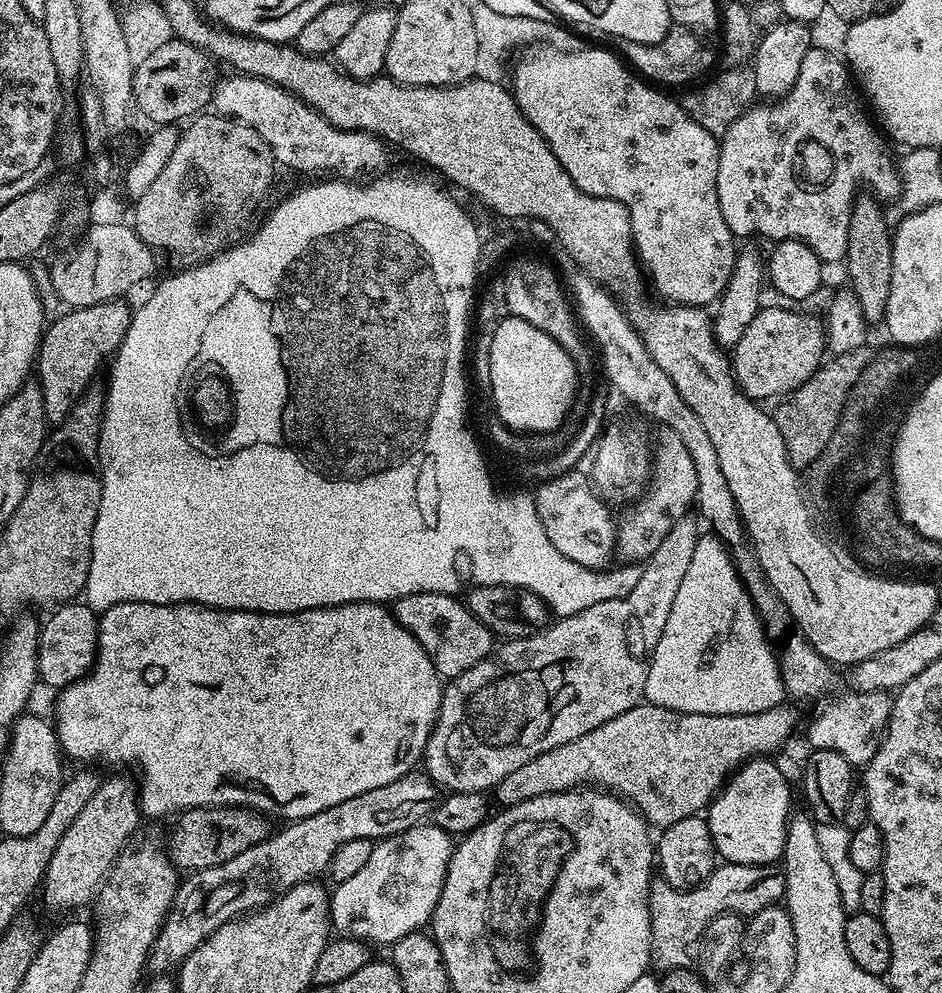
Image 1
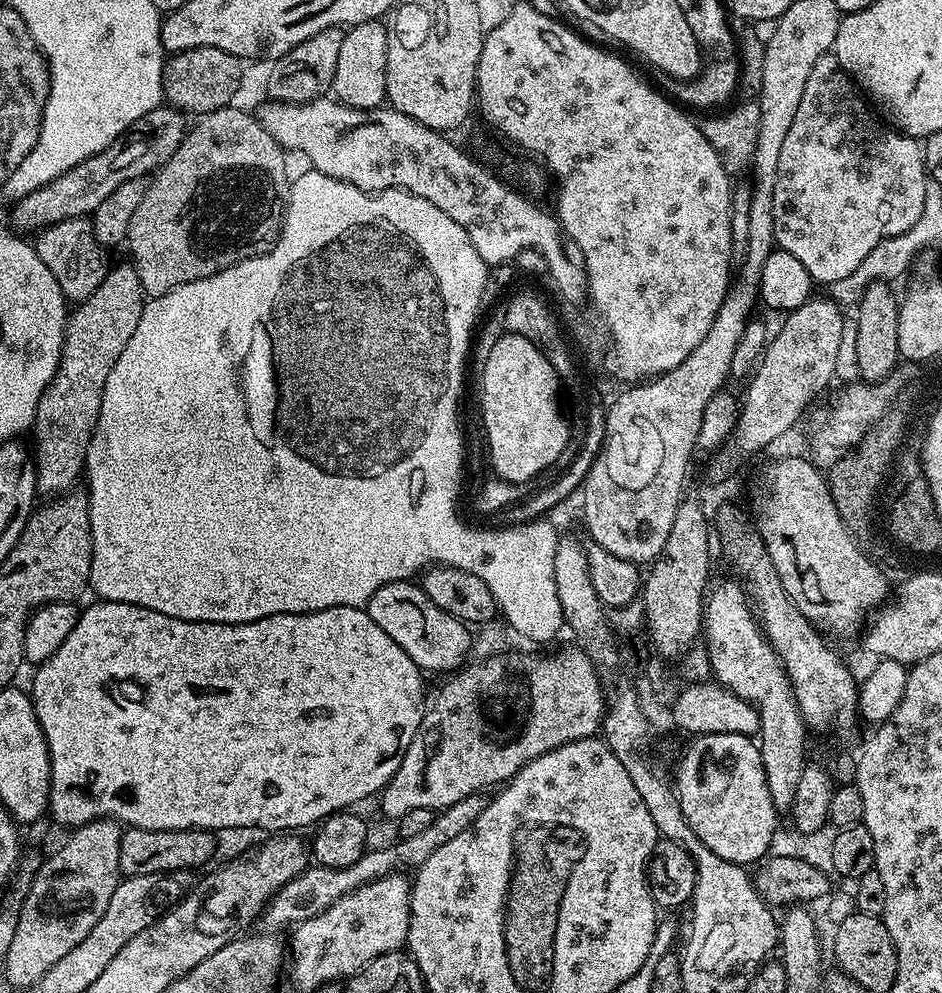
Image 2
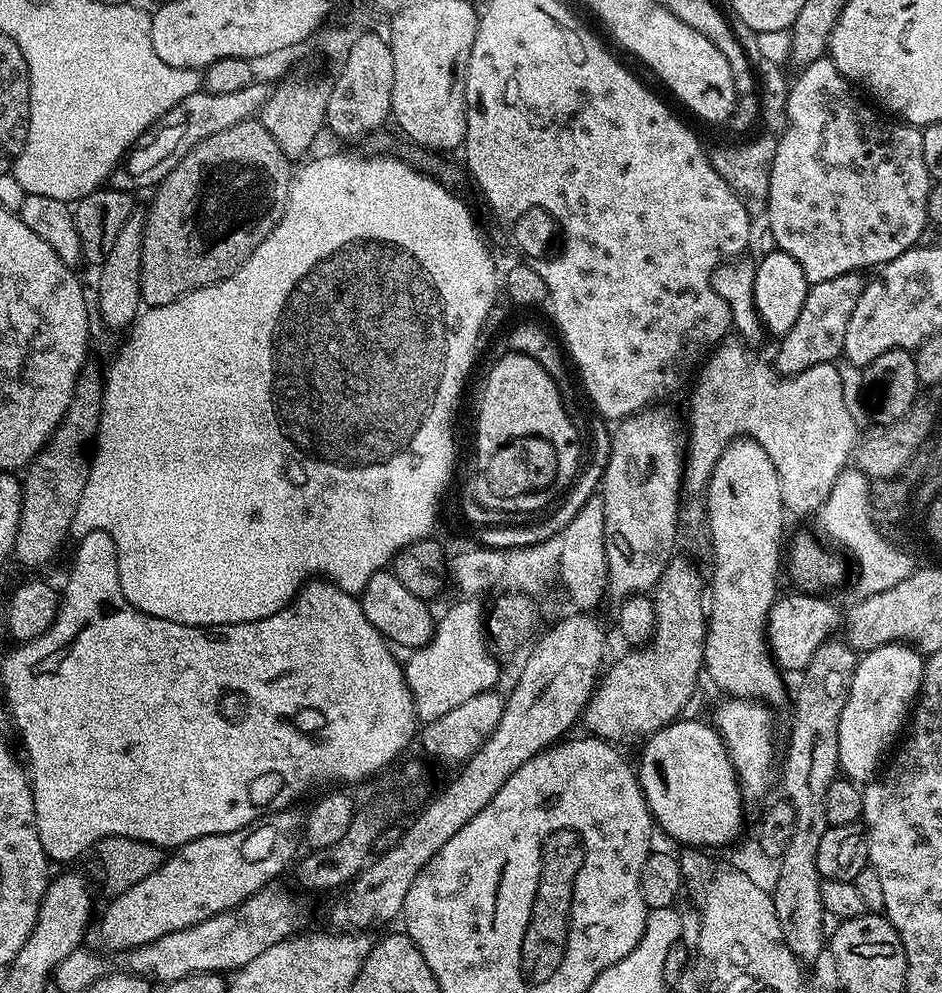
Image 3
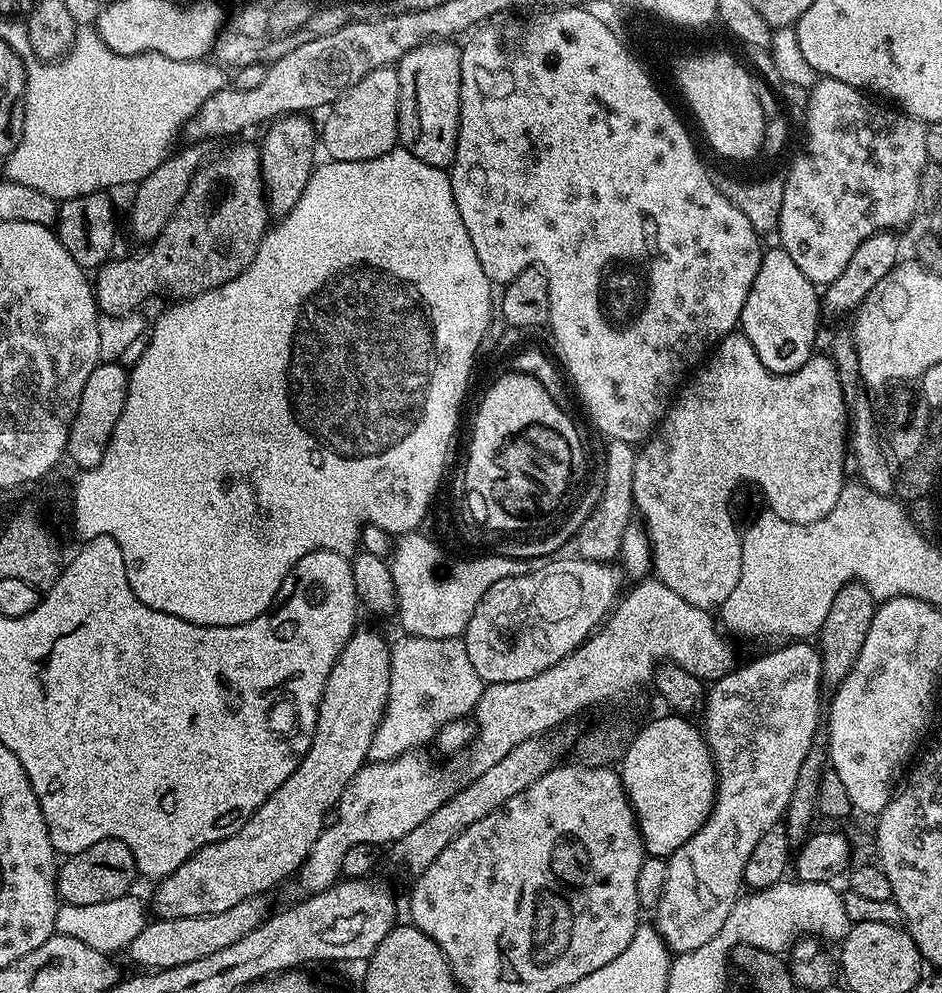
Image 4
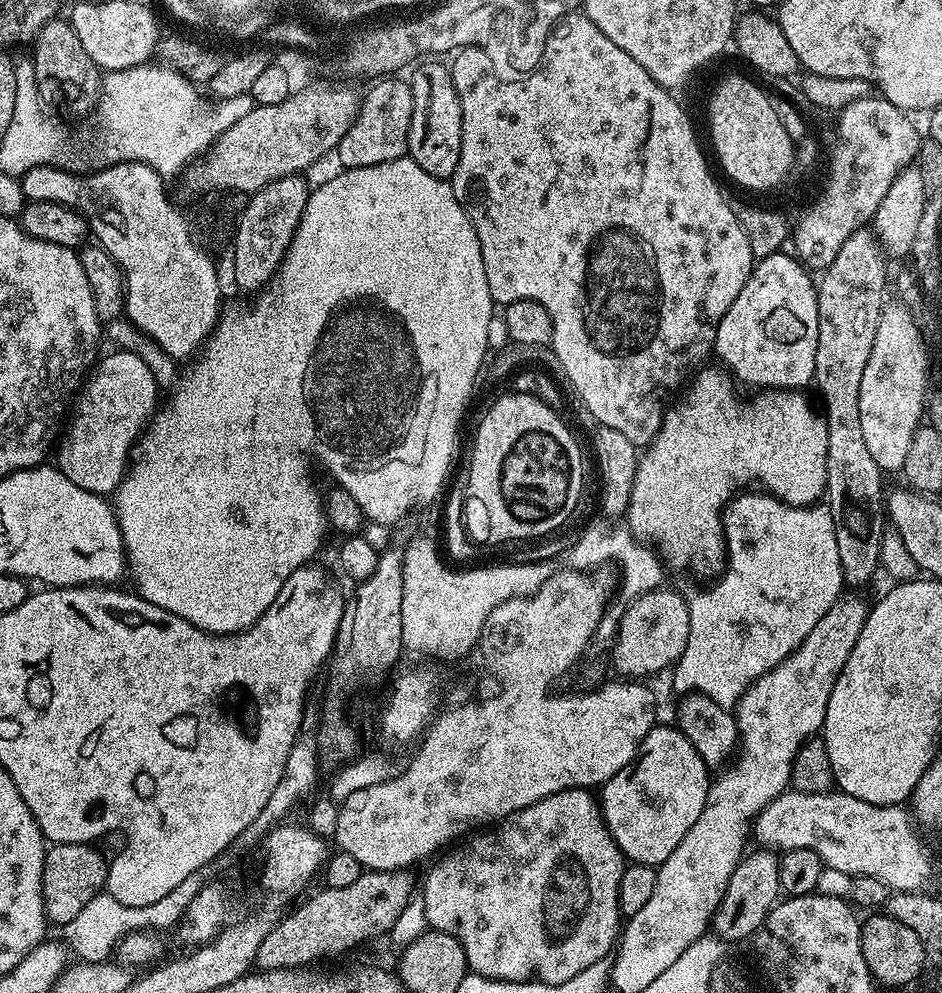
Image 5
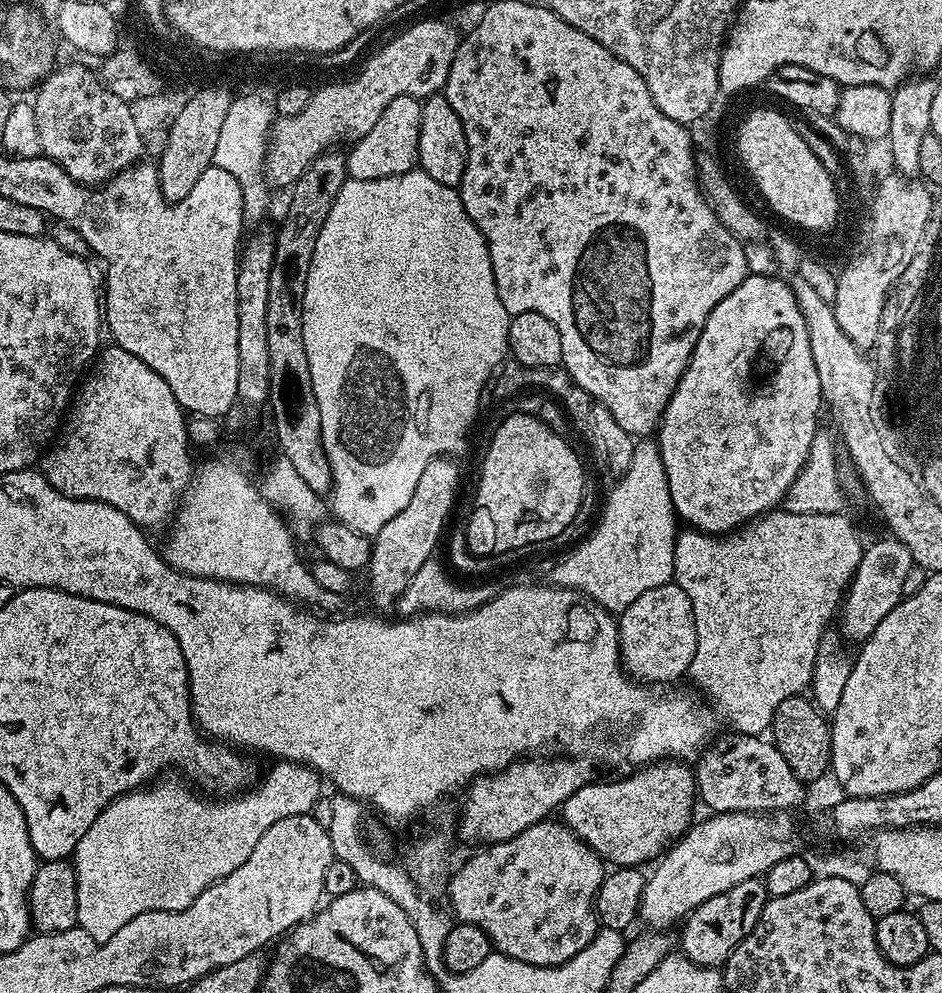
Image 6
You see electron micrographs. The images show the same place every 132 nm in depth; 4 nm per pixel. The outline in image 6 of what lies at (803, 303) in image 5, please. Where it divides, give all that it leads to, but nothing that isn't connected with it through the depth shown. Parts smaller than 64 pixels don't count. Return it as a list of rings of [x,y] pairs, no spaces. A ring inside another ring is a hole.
[[[750,274],[738,286],[738,290],[734,290],[730,294],[726,294],[726,298],[722,298],[722,302],[718,302],[718,306],[714,306],[714,310],[710,310],[710,318],[706,318],[706,326],[702,326],[702,334],[698,338],[698,342],[694,346],[694,354],[690,358],[690,362],[686,366],[686,370],[682,374],[682,378],[678,382],[678,386],[674,390],[668,405],[664,410],[664,415],[660,417],[658,425],[658,443],[660,446],[660,457],[664,463],[666,470],[666,478],[668,479],[668,489],[670,490],[670,498],[672,505],[676,507],[676,515],[681,521],[684,520],[691,526],[697,533],[700,534],[725,534],[735,531],[741,525],[747,524],[748,521],[754,520],[763,514],[773,511],[785,499],[788,491],[791,489],[791,484],[799,476],[799,472],[804,468],[804,464],[808,460],[810,454],[811,442],[814,441],[814,436],[820,423],[820,408],[822,412],[822,401],[820,399],[820,383],[818,382],[818,370],[814,370],[814,354],[810,354],[810,338],[807,337],[806,322],[799,309],[798,302],[795,301],[795,296],[792,293],[791,286],[788,285],[784,279],[773,276],[758,276]]]

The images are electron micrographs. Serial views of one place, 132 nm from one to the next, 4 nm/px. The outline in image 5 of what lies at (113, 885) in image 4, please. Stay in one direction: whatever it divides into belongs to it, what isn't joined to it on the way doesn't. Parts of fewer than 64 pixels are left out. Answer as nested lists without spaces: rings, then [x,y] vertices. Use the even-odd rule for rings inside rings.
[[[52,844],[44,853],[42,874],[42,898],[44,914],[53,925],[69,924],[90,902],[90,898],[101,895],[110,880],[110,864],[92,844]]]

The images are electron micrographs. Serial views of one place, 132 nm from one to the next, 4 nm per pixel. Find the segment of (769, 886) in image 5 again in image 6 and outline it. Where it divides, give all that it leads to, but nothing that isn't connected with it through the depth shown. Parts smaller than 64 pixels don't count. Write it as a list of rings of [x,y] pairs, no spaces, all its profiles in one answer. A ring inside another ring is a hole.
[[[757,878],[738,882],[738,886],[730,886],[730,890],[722,890],[722,894],[714,894],[714,898],[702,902],[702,906],[688,913],[682,924],[684,937],[680,940],[680,948],[685,958],[702,967],[723,965],[730,953],[748,937],[750,930],[754,930],[769,899],[763,879]]]

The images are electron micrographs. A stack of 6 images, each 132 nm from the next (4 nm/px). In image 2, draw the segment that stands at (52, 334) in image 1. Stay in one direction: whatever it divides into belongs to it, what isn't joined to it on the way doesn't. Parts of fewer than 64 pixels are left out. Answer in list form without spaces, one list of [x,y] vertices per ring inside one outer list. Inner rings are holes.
[[[125,262],[109,267],[106,278],[83,302],[75,305],[64,327],[64,345],[60,355],[60,365],[48,389],[42,394],[36,411],[36,421],[32,423],[31,435],[36,435],[34,448],[34,471],[36,491],[41,497],[55,498],[73,491],[81,483],[86,469],[84,459],[102,410],[102,394],[106,390],[106,378],[114,370],[126,342],[138,330],[138,318],[146,297],[135,267]]]

